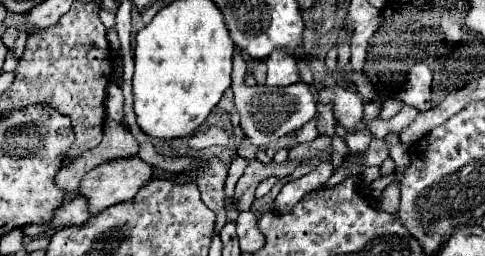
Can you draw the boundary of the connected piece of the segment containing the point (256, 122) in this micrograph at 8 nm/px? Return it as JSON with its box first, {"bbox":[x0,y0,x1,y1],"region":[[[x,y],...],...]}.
{"bbox":[232,47,316,149],"region":[[[236,47],[234,53],[234,67],[232,67],[232,91],[234,101],[240,113],[240,125],[246,133],[246,137],[252,141],[254,147],[264,149],[268,143],[298,131],[304,123],[308,123],[316,115],[316,103],[312,97],[312,91],[306,83],[296,83],[290,87],[246,87],[244,75],[246,75],[246,63],[242,59],[242,51]]]}

